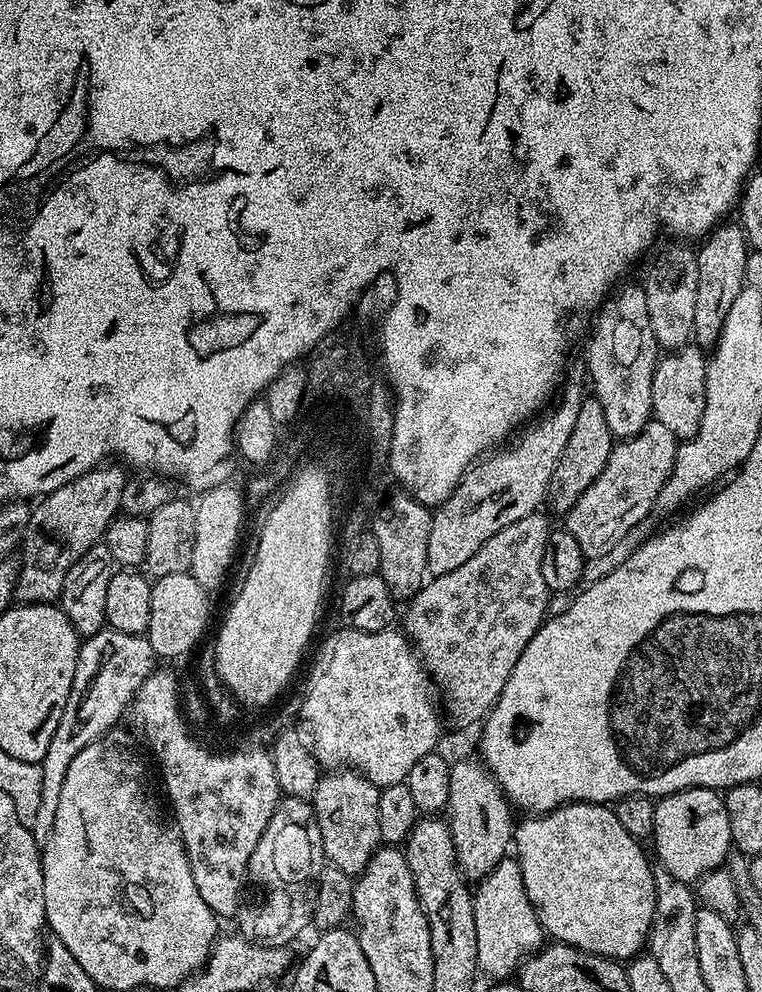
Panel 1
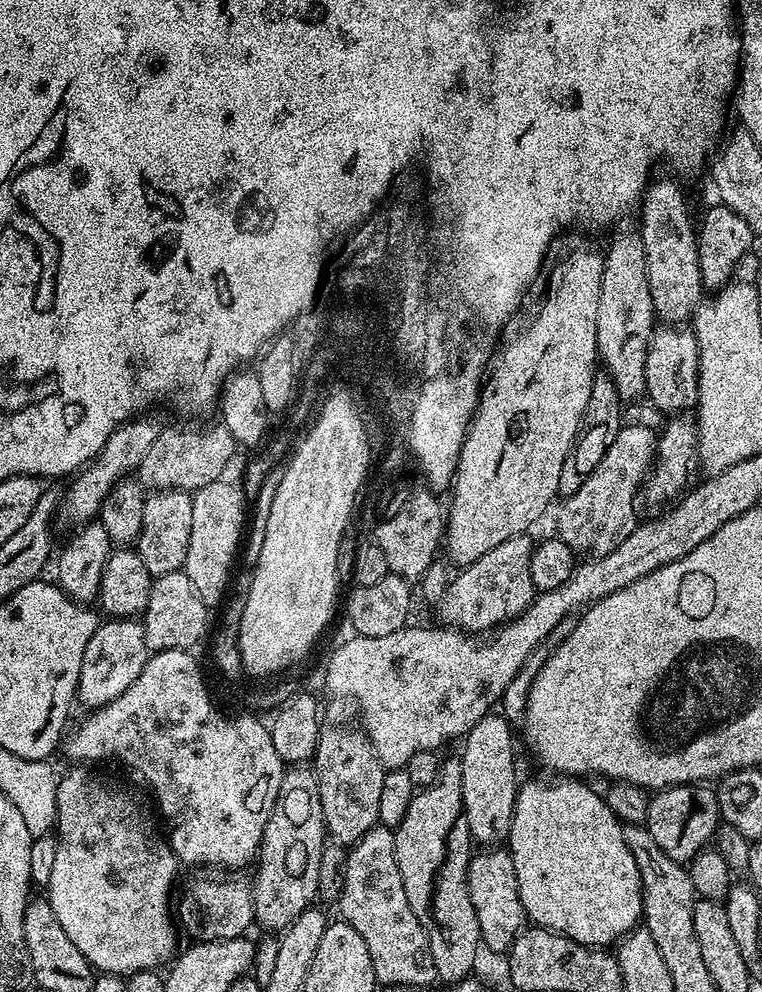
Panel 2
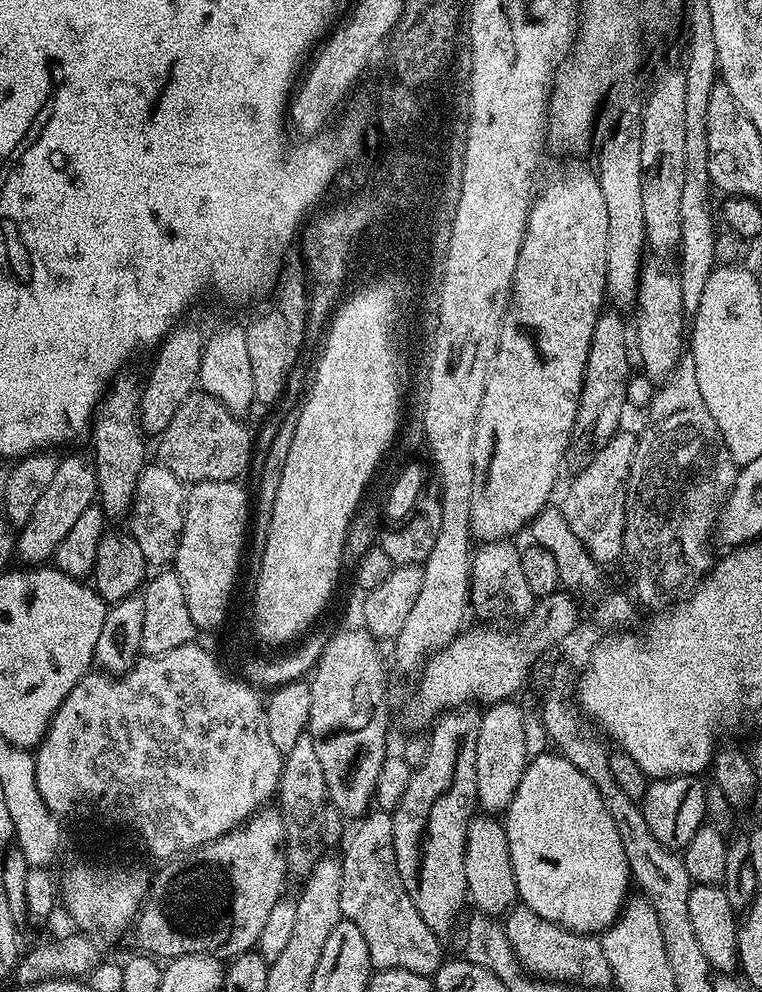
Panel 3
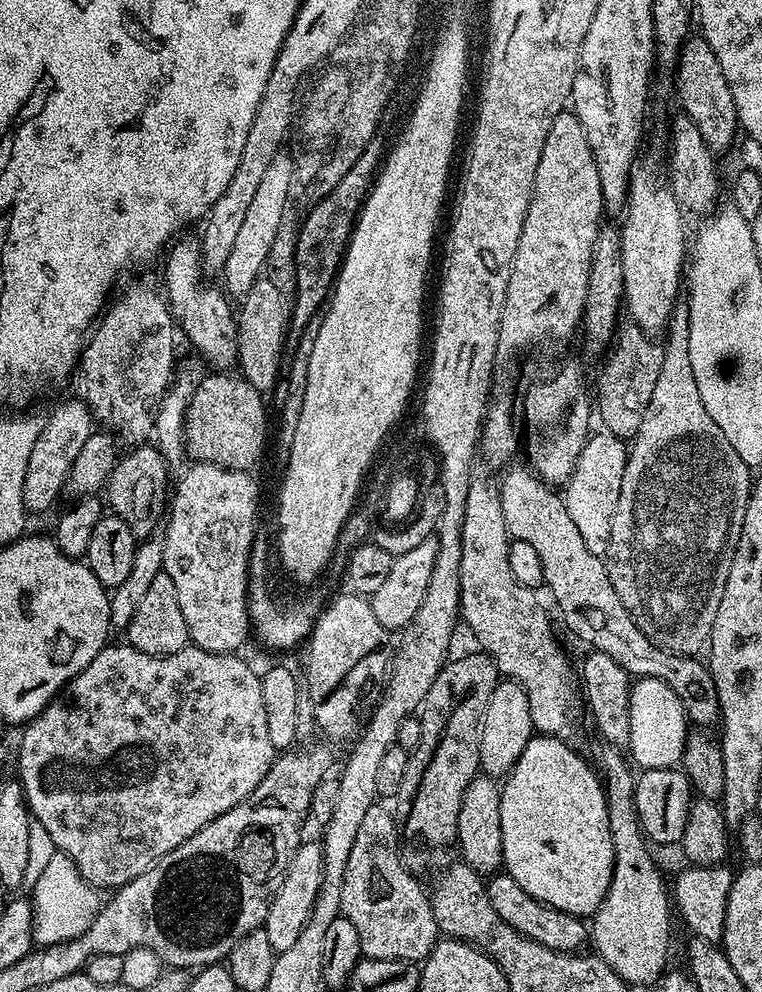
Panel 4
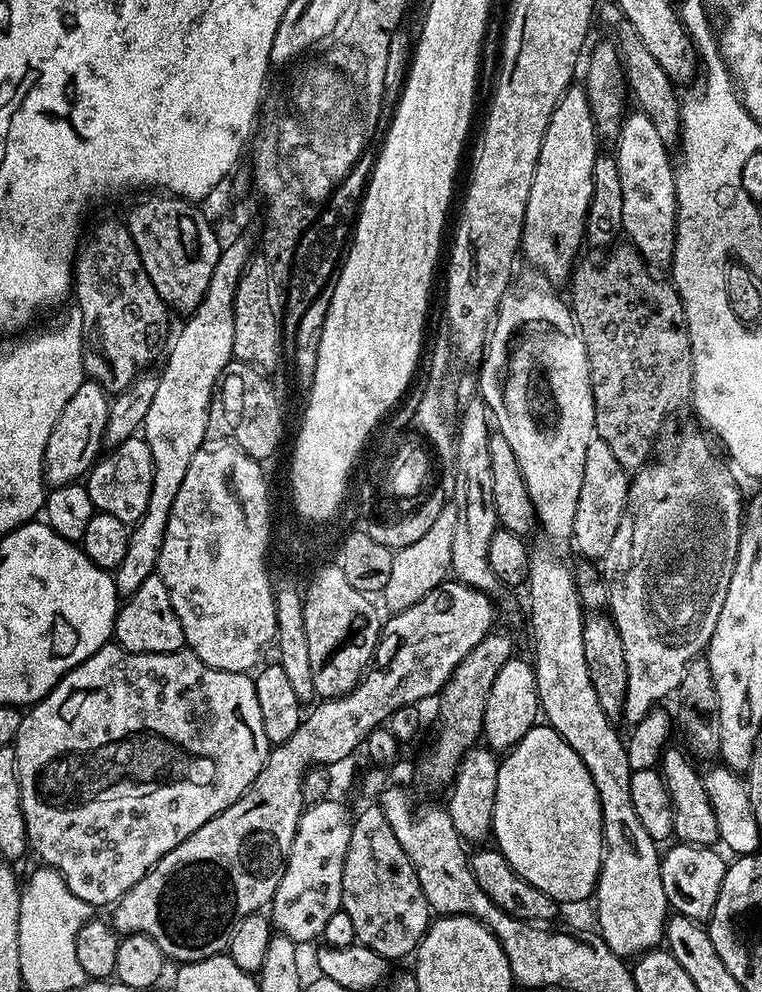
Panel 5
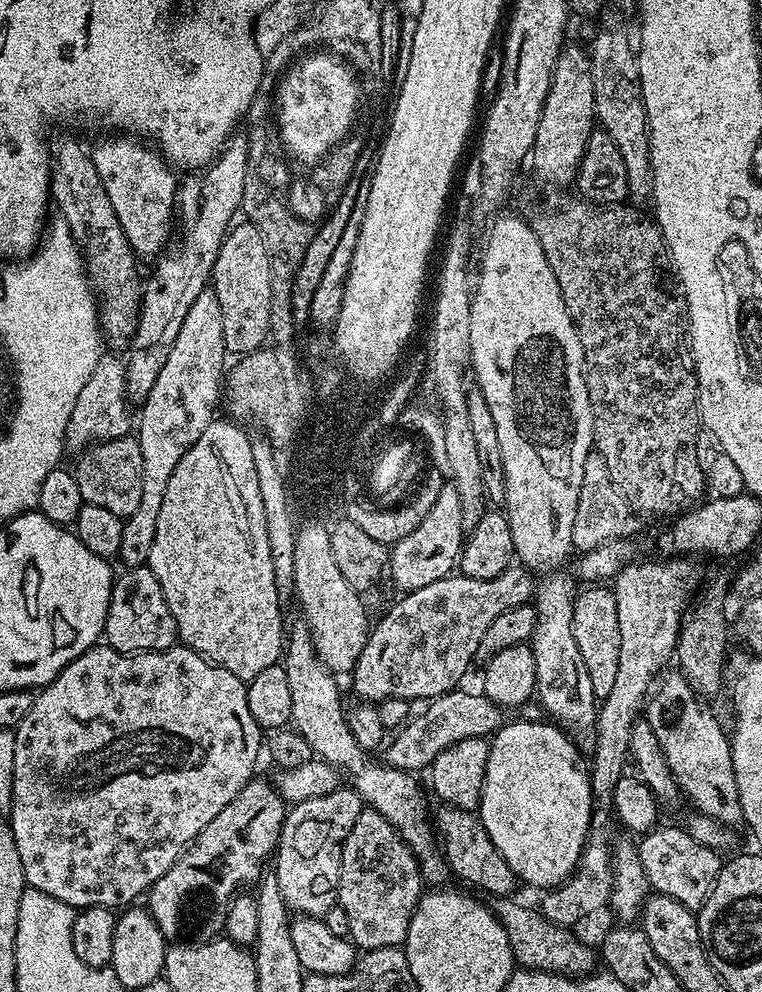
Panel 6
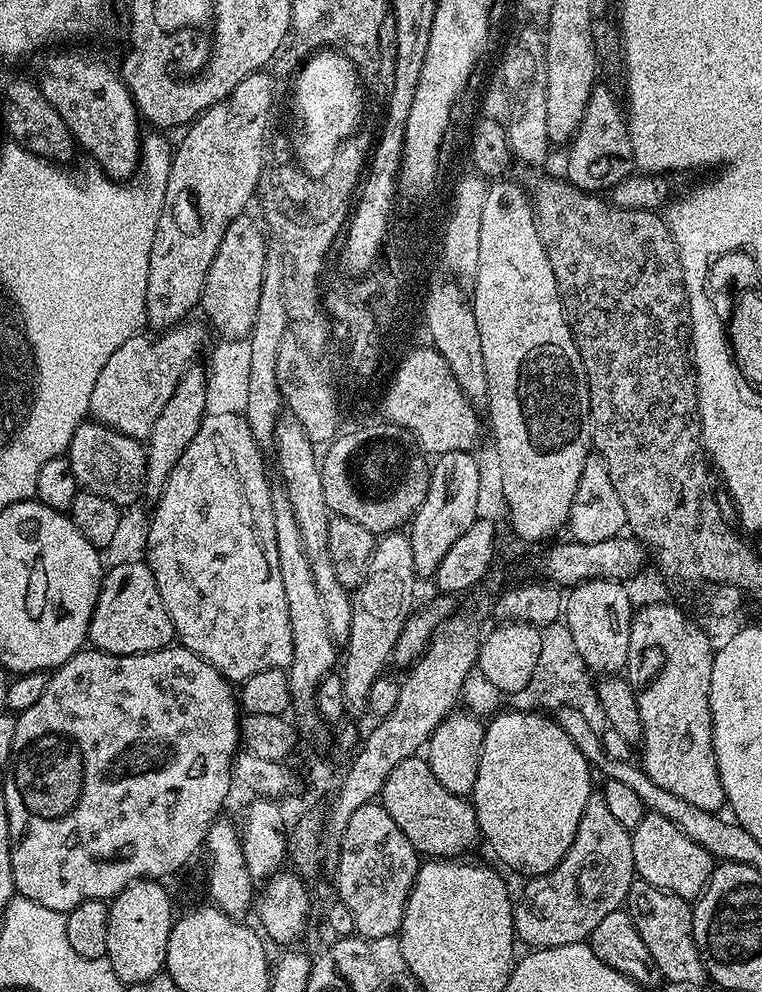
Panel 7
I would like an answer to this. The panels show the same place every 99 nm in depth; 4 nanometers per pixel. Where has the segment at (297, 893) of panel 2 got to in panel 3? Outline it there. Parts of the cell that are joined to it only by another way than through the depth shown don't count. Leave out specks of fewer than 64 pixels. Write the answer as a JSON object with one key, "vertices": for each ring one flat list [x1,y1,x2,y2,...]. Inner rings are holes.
{"vertices":[[304,732,293,749,285,753,280,769,280,780,276,795,280,800,278,810,284,819,285,856,291,873,308,875,316,865,322,852,320,840,320,816,327,803,325,774,315,753,313,736]]}

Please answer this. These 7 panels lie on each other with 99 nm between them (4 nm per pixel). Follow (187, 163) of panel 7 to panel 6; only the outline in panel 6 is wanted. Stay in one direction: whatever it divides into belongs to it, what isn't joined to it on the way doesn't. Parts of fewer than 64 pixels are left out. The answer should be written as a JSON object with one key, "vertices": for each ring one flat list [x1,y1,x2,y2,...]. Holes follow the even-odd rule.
{"vertices":[[244,138,236,139,229,139,224,151,207,168,185,175,188,177,185,180,183,177,179,185,178,235,155,261,152,277,149,280,147,277,142,284,140,321,130,338,132,349,126,355,124,367,129,401,143,402,150,390,154,390,154,382,158,382,166,358,170,358,170,350,178,339,178,330,182,330,190,306,194,306,198,294,209,287,218,250,233,223,232,215,241,211,248,169,248,142]]}

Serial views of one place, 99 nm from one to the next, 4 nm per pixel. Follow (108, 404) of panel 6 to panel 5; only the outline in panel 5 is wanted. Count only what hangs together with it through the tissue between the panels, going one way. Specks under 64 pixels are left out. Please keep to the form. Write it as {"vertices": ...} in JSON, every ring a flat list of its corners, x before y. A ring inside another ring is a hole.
{"vertices":[[91,378,85,379,84,384,74,390,74,398,70,398,62,414,58,414,58,422,54,422,54,430,50,430,50,442,46,442,45,485,57,488,63,484,75,484,87,477,102,452,109,403,109,393]]}

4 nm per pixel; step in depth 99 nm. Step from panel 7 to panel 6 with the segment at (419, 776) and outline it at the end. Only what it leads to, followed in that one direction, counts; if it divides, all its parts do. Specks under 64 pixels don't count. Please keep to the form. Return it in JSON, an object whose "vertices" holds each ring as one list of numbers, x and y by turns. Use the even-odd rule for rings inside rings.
{"vertices":[[440,806,434,812,434,827,442,845,444,859,453,877,465,880,473,889,481,888,492,898,508,898,513,895,512,887,518,884,516,875,506,866,506,858,498,854,498,846,490,842,490,834,486,834,486,826,482,826,479,815,475,811,451,806]]}

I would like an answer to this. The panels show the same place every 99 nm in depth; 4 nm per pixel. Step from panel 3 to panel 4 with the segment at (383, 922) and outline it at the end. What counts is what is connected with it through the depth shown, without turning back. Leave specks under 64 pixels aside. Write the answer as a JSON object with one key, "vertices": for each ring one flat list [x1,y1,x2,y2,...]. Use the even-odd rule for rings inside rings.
{"vertices":[[377,802,366,810,354,837,340,887,340,911,350,926,358,930,361,957,423,962,438,939,432,901,426,888,404,864,397,817,393,809,391,812,382,804]]}

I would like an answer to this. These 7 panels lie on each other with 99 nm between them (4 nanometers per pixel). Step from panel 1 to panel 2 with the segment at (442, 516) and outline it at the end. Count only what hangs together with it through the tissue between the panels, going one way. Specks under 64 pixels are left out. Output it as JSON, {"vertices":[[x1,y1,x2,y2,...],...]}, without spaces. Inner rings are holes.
{"vertices":[[592,248,570,249,564,261,548,276,548,293,540,309,521,328,503,337,490,375,483,381,477,413,472,416,472,423,468,425,468,433,462,442,454,477,456,497,446,508,442,548,445,553,448,551,447,559,453,565,473,564,482,558,482,554,494,550,494,546,525,535,528,527,548,507,553,507,552,499,558,496,558,474,562,474,562,462,566,462,580,432,580,420,584,417,586,402,590,402,590,386,594,386,594,378,598,375,596,330,598,290,602,290,603,273,604,258,599,251,596,253]]}

